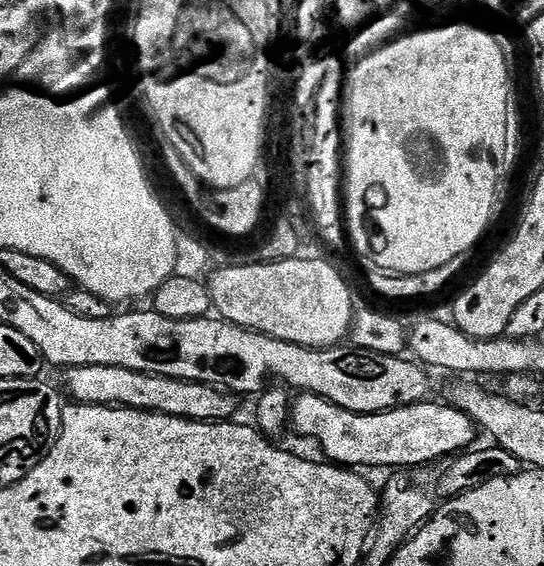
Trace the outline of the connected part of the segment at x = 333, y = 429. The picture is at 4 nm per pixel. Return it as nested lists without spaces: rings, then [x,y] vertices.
[[[299,393],[292,402],[292,426],[306,438],[318,442],[318,446],[327,454],[331,463],[347,468],[363,468],[362,466],[398,466],[394,468],[410,468],[406,466],[426,466],[437,458],[449,459],[459,452],[466,452],[475,445],[476,424],[463,411],[452,405],[427,400],[411,406],[401,406],[395,410],[385,410],[379,414],[357,414],[351,410],[340,408],[328,400],[315,394]]]

